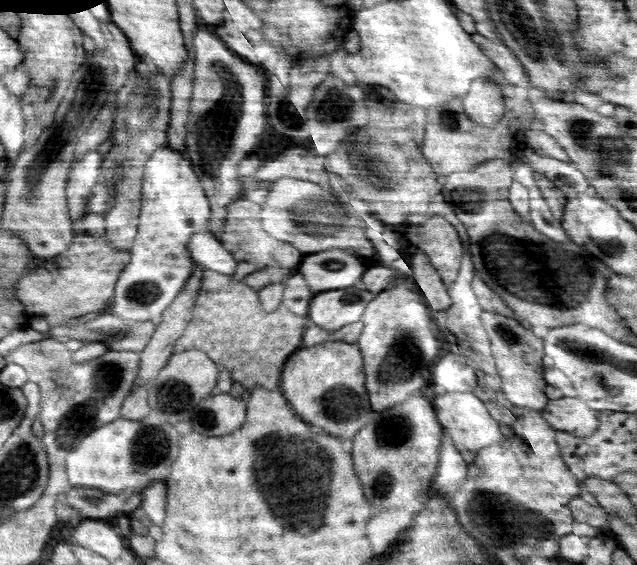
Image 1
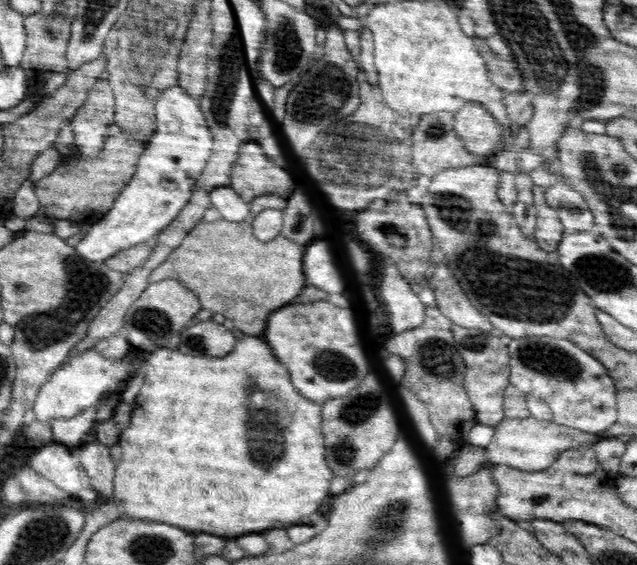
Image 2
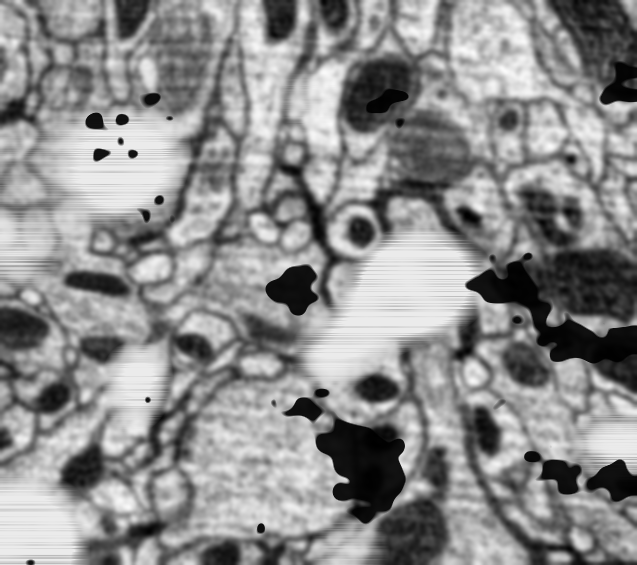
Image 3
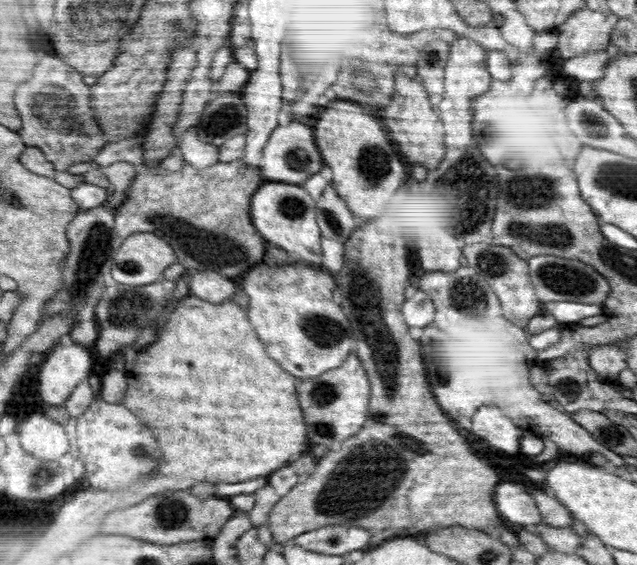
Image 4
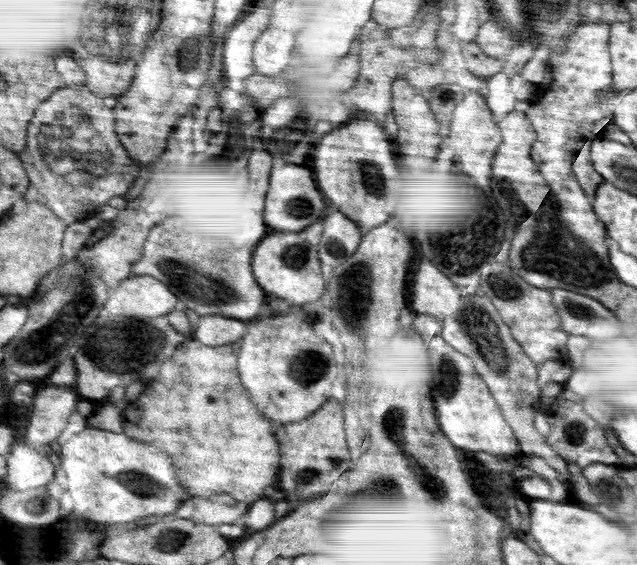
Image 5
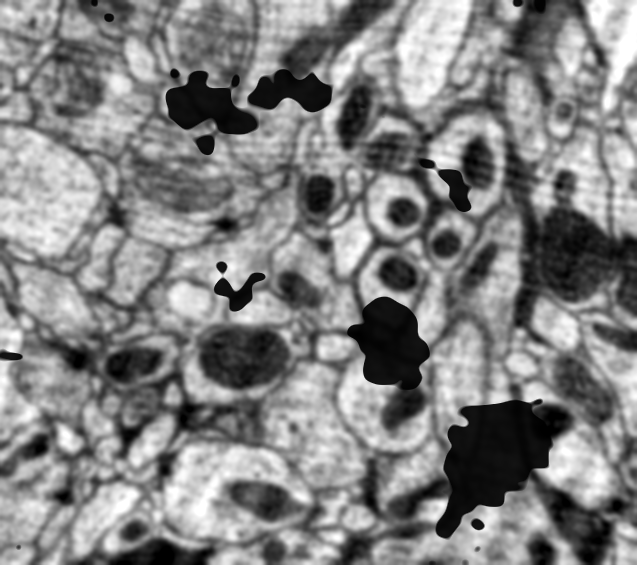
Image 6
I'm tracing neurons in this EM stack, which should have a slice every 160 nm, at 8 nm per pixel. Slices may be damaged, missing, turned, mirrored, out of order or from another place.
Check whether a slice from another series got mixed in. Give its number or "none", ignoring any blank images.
none

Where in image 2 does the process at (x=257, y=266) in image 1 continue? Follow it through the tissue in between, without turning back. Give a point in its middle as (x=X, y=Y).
(x=258, y=176)

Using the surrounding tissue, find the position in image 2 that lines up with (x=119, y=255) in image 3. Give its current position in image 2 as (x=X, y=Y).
(x=79, y=225)

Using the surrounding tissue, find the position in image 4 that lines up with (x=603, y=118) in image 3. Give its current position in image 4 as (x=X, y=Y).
(x=531, y=38)

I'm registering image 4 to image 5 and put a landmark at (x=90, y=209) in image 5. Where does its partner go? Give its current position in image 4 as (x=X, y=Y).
(x=86, y=179)

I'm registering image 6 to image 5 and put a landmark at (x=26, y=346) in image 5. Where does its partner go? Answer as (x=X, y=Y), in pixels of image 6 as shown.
(x=139, y=356)

